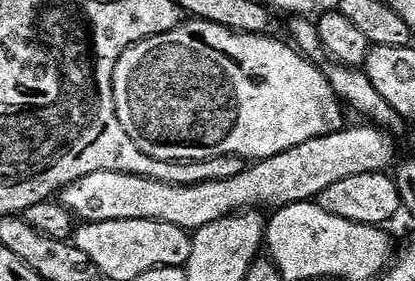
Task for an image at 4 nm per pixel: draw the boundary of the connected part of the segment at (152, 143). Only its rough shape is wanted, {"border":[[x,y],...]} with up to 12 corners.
{"border":[[190,18],[113,78],[147,157],[270,159],[347,126],[288,42]]}

